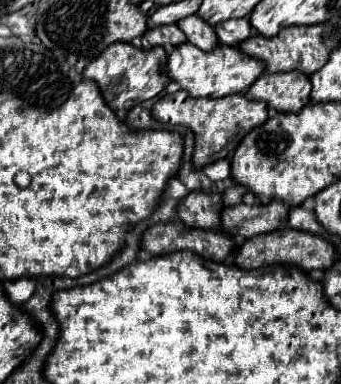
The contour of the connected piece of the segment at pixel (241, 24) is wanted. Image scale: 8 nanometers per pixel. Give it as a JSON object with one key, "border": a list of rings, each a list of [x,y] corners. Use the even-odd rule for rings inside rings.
{"border":[[[248,18],[226,20],[226,22],[214,26],[218,44],[224,44],[224,46],[238,46],[242,40],[246,40],[250,36],[250,30],[252,28],[250,28]]]}

